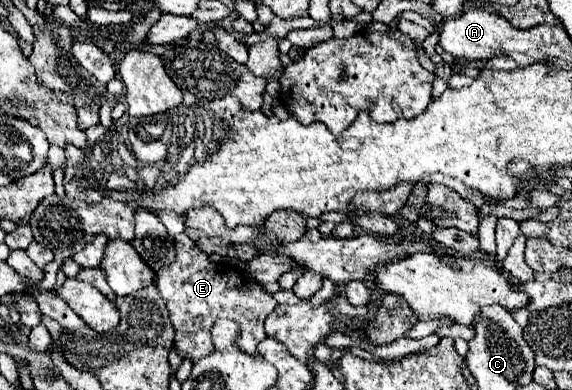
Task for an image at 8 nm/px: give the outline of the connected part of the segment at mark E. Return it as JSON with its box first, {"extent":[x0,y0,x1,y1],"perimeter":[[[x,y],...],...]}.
{"extent":[156,233,276,362],"perimeter":[[[185,233],[175,236],[174,248],[176,260],[156,274],[156,286],[162,300],[166,302],[170,320],[176,328],[174,346],[180,350],[180,354],[184,358],[190,358],[192,362],[210,354],[214,350],[210,340],[210,328],[216,318],[230,318],[238,322],[242,334],[242,338],[238,340],[240,350],[246,350],[248,354],[258,354],[256,346],[266,338],[264,320],[276,306],[274,298],[264,292],[262,286],[254,282],[246,272],[238,268],[222,270],[218,264],[212,264],[208,256]]]}

